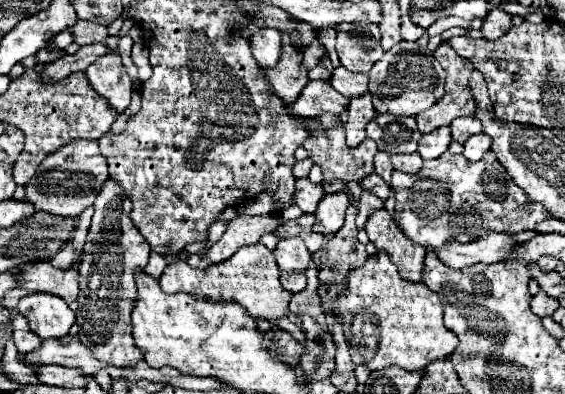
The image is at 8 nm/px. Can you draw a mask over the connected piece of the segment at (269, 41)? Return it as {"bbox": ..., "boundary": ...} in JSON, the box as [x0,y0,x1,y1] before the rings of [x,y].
{"bbox":[252,29,282,69],"boundary":[[[260,29],[252,35],[252,53],[262,69],[278,65],[282,57],[282,35],[276,29]]]}

